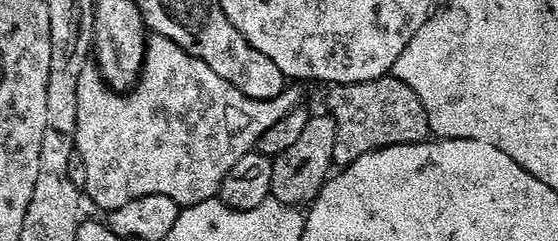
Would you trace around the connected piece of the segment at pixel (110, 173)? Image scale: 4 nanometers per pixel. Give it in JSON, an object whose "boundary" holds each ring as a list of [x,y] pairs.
{"boundary":[[[155,35],[146,41],[146,61],[138,87],[132,92],[113,92],[102,77],[102,71],[96,66],[87,66],[84,74],[80,74],[80,87],[76,94],[76,152],[84,158],[85,169],[88,170],[85,195],[88,200],[90,195],[91,202],[103,208],[106,214],[115,212],[120,206],[128,206],[128,202],[136,202],[136,198],[149,196],[172,198],[182,208],[215,199],[221,193],[232,166],[255,151],[260,137],[268,134],[280,118],[303,103],[302,92],[298,88],[301,87],[287,87],[271,100],[248,98],[248,94],[220,78],[212,66],[200,62],[200,58],[188,54],[176,42]]]}

